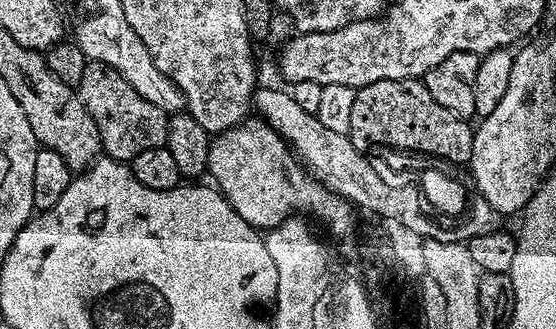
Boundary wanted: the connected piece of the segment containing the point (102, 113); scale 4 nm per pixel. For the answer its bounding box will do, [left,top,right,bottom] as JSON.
[76,62,167,161]

